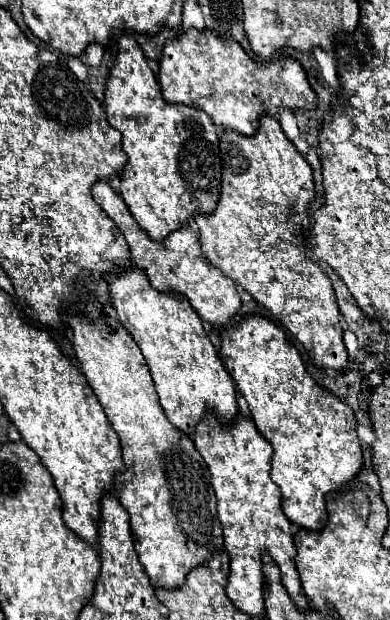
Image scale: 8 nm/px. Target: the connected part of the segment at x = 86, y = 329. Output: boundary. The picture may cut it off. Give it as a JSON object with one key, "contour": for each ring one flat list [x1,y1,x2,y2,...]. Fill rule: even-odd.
{"contour":[[71,317,69,327,73,329,73,349,81,361,83,375,121,441,125,473,115,481,115,491,131,517,129,523,139,561,153,587,183,587,193,567,207,563,223,549,223,527,217,519,209,469,191,437,173,429,167,421,149,367,127,329,113,317,99,323]]}

